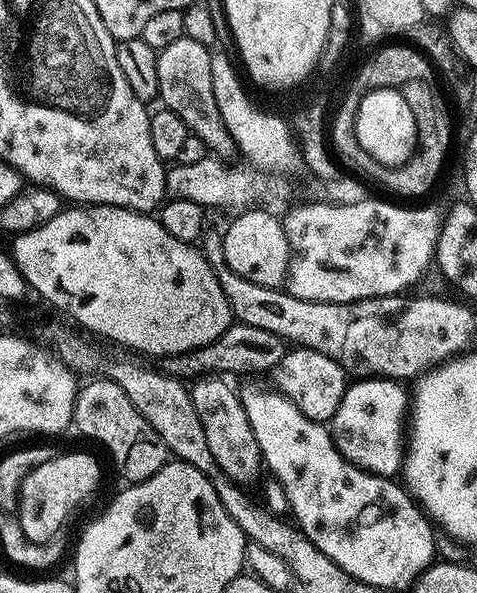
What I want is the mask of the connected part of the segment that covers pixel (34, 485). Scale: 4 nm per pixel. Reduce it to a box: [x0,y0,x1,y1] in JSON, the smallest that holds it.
[17,452,102,543]

